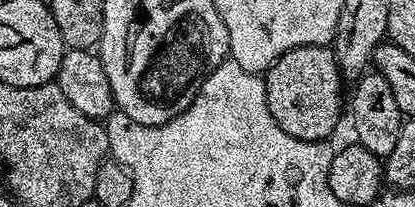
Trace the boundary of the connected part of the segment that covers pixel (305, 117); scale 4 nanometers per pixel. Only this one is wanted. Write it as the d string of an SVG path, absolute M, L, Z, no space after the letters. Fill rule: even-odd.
M311 44L290 50L273 62L263 81L270 114L286 134L299 140L329 139L340 120L340 107L346 104L345 81L331 47Z

